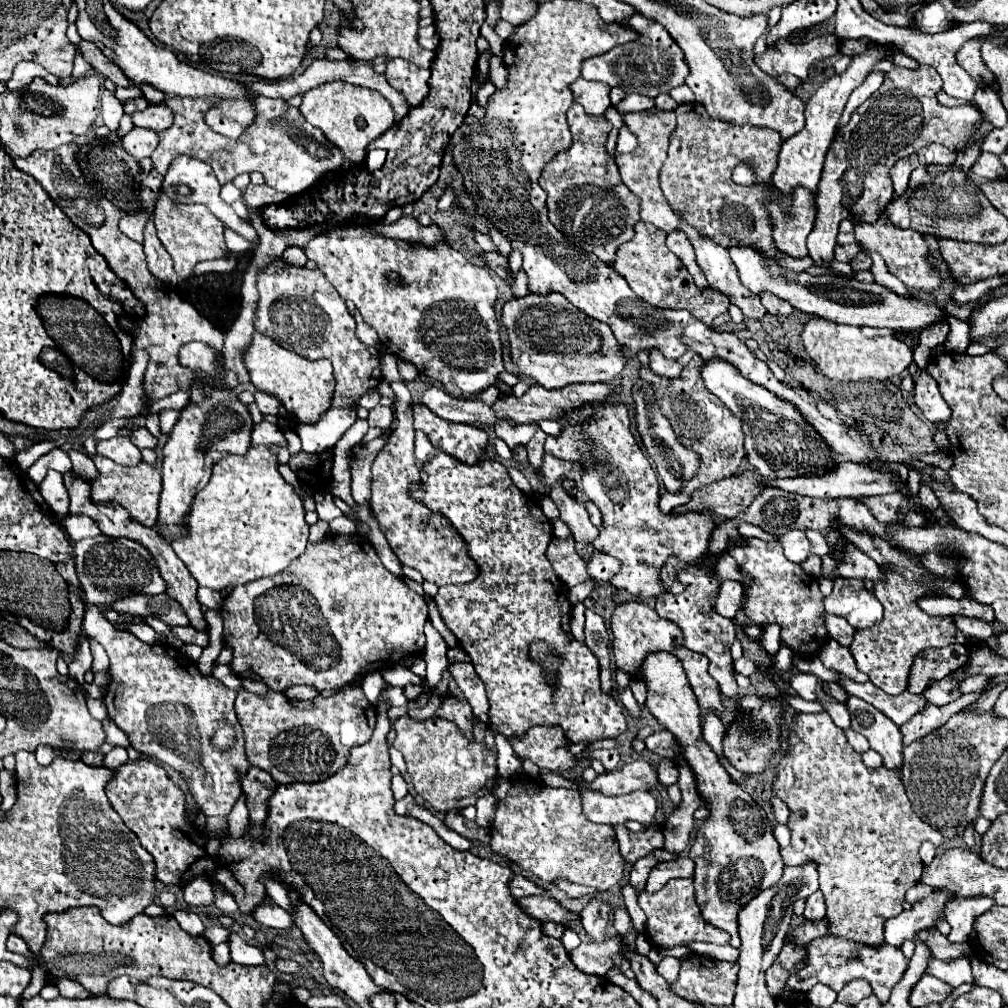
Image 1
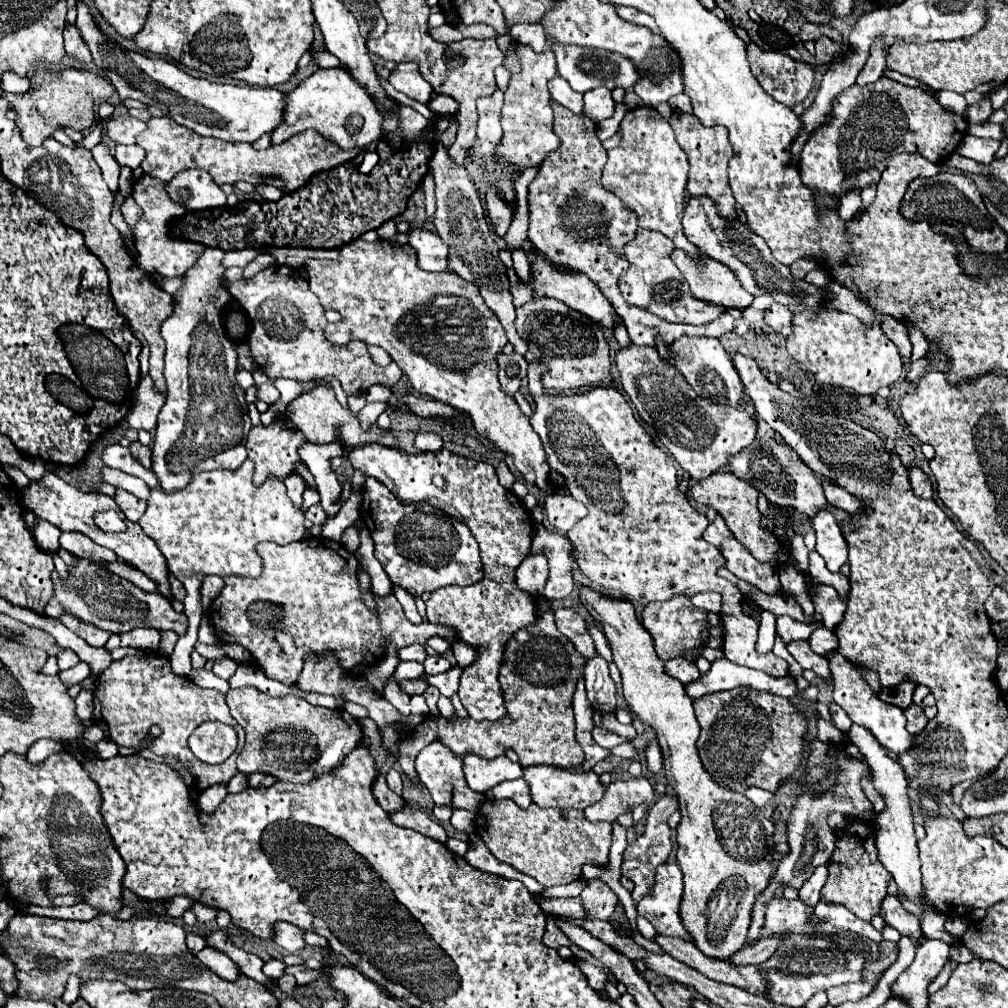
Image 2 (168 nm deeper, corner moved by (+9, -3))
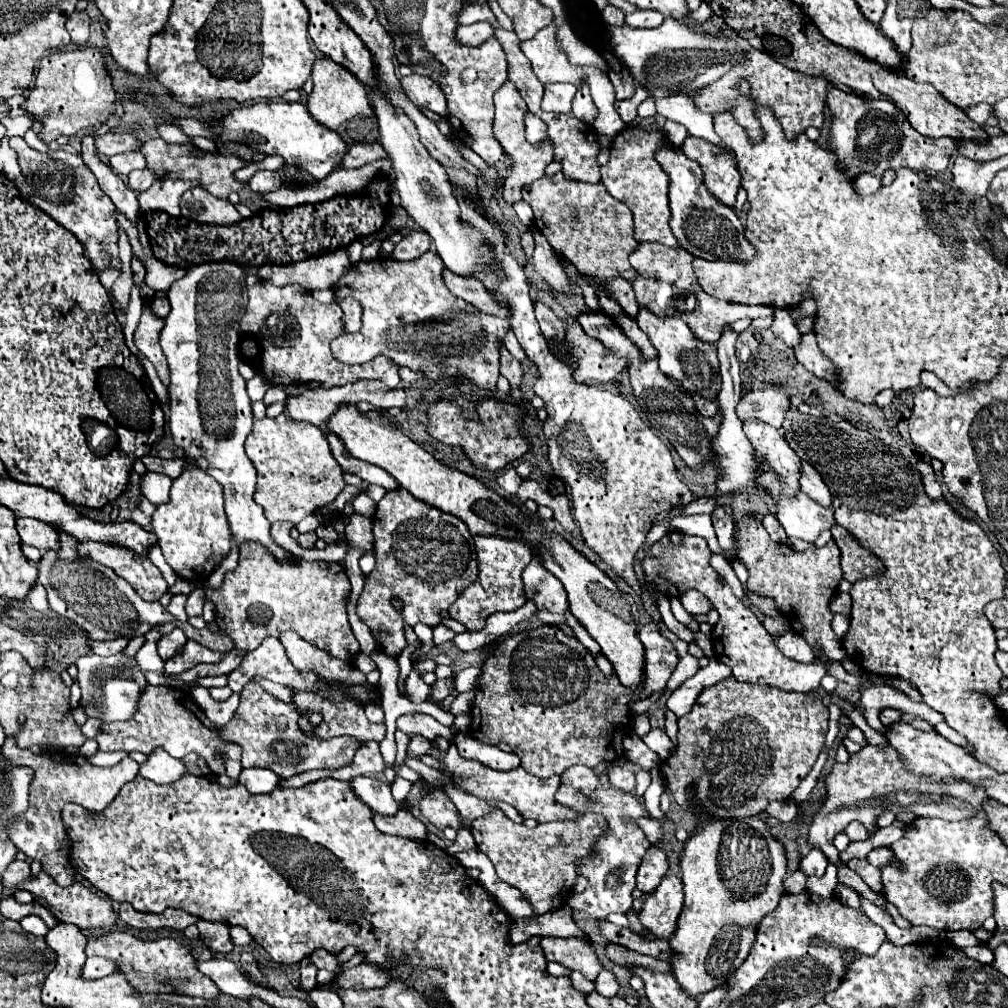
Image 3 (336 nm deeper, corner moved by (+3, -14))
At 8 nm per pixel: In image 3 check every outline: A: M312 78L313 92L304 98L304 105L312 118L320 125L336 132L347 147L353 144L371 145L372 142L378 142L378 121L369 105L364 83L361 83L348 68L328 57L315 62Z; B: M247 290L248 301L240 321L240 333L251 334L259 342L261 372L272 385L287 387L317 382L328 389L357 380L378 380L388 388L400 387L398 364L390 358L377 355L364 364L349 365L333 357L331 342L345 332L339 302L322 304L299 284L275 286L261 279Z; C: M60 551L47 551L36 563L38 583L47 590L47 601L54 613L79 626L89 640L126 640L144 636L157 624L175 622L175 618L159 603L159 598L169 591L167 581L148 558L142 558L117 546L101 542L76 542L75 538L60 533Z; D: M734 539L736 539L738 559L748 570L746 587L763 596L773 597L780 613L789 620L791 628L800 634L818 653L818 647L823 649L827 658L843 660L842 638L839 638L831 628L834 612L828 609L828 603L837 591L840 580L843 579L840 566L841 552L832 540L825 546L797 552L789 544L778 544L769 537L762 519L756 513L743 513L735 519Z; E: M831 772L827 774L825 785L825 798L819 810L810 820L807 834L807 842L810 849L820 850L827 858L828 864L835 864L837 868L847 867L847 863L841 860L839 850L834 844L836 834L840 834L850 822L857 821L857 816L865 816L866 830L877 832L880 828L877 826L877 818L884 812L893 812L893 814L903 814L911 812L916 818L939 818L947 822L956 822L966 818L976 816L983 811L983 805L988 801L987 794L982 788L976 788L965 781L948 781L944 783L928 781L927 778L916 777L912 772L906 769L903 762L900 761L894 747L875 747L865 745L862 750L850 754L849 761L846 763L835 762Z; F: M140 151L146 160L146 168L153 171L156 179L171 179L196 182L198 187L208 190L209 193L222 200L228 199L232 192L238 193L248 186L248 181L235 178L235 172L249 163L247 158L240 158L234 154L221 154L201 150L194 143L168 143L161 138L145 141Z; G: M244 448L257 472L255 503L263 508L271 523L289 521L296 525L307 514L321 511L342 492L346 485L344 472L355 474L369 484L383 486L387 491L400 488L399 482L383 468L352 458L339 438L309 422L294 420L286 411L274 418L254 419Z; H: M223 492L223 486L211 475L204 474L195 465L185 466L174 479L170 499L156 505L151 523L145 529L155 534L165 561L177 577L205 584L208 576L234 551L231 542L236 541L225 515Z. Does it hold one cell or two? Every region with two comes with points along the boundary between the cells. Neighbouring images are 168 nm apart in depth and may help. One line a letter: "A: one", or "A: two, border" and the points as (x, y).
A: one
B: one
C: two, border (77, 542), (75, 551), (80, 556), (84, 554), (112, 569), (141, 597), (157, 601)
D: one
E: one
F: one
G: two, border (328, 434), (327, 441), (330, 452), (344, 471)
H: one

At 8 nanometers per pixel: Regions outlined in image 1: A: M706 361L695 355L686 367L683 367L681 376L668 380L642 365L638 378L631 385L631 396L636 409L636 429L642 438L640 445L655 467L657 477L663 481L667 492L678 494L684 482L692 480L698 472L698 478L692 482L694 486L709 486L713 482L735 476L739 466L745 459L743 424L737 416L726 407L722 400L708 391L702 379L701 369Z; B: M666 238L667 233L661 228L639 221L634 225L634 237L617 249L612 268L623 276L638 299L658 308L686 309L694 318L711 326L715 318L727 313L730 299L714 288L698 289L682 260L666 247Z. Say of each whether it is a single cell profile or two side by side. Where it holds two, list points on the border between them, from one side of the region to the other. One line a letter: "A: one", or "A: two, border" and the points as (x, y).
A: two, border (639, 374), (653, 388), (658, 407), (670, 423), (675, 436), (699, 456), (698, 471)
B: one

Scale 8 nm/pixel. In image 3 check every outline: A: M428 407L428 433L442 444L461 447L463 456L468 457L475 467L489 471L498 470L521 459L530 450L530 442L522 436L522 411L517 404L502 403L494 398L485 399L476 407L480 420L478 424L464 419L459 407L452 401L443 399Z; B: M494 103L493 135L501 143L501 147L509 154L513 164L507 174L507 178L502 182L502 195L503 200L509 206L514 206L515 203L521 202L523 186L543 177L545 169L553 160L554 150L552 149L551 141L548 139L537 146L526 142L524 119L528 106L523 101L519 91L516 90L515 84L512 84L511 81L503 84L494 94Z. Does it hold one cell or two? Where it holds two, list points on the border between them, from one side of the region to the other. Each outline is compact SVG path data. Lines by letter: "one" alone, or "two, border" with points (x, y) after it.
A: one
B: one

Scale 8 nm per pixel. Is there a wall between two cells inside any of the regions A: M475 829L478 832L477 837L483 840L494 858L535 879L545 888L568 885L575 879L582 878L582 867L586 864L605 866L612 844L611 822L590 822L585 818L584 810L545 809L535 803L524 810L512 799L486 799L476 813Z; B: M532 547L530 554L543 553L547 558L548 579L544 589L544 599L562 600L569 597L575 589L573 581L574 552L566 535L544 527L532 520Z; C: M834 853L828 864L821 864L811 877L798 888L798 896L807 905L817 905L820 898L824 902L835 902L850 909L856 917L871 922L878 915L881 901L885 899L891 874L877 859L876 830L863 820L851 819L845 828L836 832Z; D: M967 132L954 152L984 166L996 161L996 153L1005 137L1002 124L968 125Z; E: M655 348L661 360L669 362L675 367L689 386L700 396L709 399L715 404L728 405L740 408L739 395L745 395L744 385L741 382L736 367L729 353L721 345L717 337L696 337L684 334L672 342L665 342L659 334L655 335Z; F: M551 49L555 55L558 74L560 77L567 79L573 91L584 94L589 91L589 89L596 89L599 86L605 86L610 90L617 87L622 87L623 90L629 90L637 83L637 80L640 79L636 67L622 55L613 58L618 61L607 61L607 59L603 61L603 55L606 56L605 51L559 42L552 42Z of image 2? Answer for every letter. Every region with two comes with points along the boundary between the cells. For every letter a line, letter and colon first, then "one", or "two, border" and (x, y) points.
A: one
B: one
C: two, border (828, 864), (828, 877), (820, 890), (820, 897)
D: two, border (968, 134), (984, 138), (1000, 141)
E: one
F: one

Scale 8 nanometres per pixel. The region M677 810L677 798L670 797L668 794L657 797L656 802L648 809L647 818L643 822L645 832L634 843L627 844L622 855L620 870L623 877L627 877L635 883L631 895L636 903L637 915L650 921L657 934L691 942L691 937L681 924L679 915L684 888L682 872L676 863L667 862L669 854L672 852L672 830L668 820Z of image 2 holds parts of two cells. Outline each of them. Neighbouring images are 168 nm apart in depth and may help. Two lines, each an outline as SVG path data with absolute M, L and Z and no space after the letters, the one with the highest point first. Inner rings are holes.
M668 794L657 797L656 802L648 809L647 818L643 822L645 832L634 843L627 844L627 848L623 852L620 870L623 877L627 877L627 879L631 879L635 883L635 888L631 892L634 903L641 901L641 898L649 893L654 883L658 865L667 862L668 857L670 857L669 854L672 852L672 830L669 827L668 820L677 810L677 798L670 797Z
M665 862L658 865L655 873L654 883L649 893L636 903L637 915L644 917L651 925L655 927L657 934L668 937L677 937L691 942L689 933L686 933L685 927L681 924L679 915L679 906L683 895L683 877L679 866L676 863Z

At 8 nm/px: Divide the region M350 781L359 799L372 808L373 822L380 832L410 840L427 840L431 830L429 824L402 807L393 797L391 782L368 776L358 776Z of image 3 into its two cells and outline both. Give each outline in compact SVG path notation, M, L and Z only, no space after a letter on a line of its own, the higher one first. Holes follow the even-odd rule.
M358 776L350 781L359 799L368 804L373 813L382 814L382 816L394 816L402 807L401 803L393 797L392 783L388 780Z
M401 807L394 816L374 813L373 822L380 832L416 841L427 840L427 834L431 830L421 816L414 815L405 807Z

